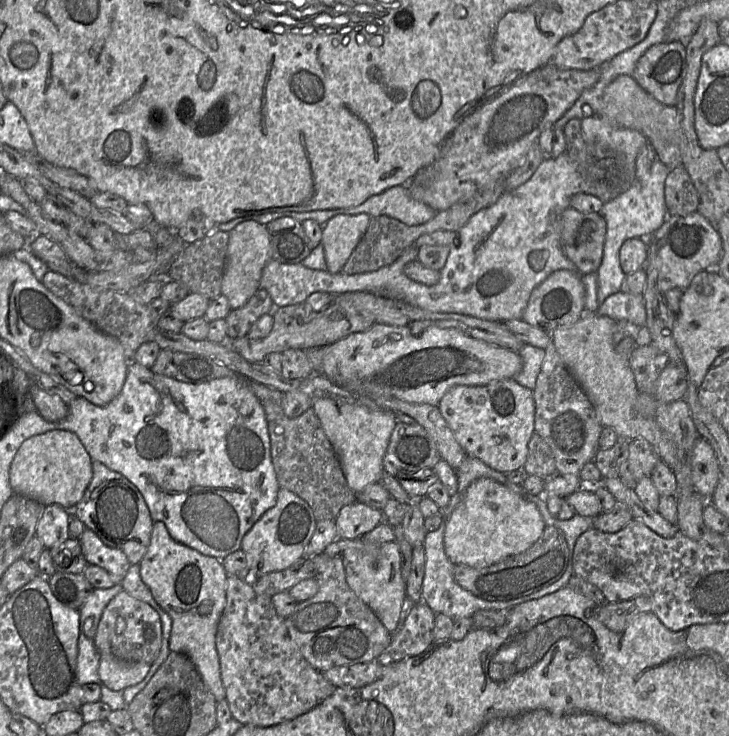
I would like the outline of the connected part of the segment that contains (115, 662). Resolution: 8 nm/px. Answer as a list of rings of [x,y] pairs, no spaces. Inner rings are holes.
[[[100,655],[98,666],[100,684],[114,691],[124,690],[141,682],[150,666],[151,664],[148,663],[130,663],[111,655]]]

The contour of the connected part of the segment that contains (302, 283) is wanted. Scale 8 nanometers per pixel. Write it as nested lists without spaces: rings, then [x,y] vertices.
[[[566,153],[559,157],[545,157],[527,182],[512,191],[505,191],[494,204],[475,213],[457,232],[458,241],[450,247],[445,266],[439,271],[440,279],[433,286],[415,282],[405,275],[405,266],[417,259],[418,247],[412,245],[392,264],[362,274],[331,274],[328,271],[307,268],[301,263],[284,264],[270,259],[263,268],[260,288],[268,292],[275,308],[304,303],[314,292],[327,292],[332,295],[368,292],[401,300],[430,312],[459,314],[495,322],[521,320],[532,291],[548,276],[559,270],[578,272],[576,265],[567,258],[561,246],[562,213],[570,207],[571,198],[578,193],[596,196],[603,203],[617,197],[617,191],[608,187],[606,183],[587,180]]]

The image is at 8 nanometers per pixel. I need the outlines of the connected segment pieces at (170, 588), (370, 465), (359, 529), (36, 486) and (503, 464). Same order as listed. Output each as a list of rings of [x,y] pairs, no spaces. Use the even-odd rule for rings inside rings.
[[[156,521],[153,523],[149,546],[139,565],[141,579],[155,601],[172,619],[170,651],[187,655],[216,701],[224,700],[226,691],[216,649],[216,632],[226,604],[228,578],[222,561],[176,542],[165,523]]]
[[[326,395],[315,396],[312,408],[339,458],[351,490],[359,493],[367,485],[379,483],[384,474],[383,458],[397,423],[395,414],[384,410],[370,410],[360,404],[339,403]]]
[[[354,502],[343,507],[334,521],[338,538],[354,539],[367,534],[384,519],[385,516],[381,510]]]
[[[52,430],[25,440],[9,470],[14,495],[34,499],[44,506],[57,504],[73,510],[92,479],[92,458],[79,437],[68,430]]]
[[[502,379],[484,386],[455,386],[442,397],[438,409],[467,455],[481,460],[490,468],[503,474],[524,468],[528,443],[534,433],[533,390],[519,385],[514,379]]]

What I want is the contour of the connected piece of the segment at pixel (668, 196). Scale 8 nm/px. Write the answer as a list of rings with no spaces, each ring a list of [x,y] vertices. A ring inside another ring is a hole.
[[[683,165],[671,170],[666,178],[665,203],[669,215],[685,216],[698,209],[697,190]]]

